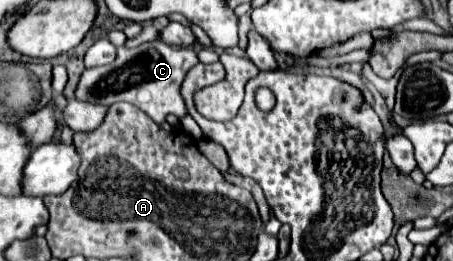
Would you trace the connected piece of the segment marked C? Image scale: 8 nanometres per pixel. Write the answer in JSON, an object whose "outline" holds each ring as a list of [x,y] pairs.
{"outline":[[[161,40],[145,42],[137,48],[119,46],[115,62],[83,72],[75,96],[77,100],[107,106],[115,102],[131,102],[147,112],[157,124],[163,124],[167,114],[175,114],[181,120],[183,116],[187,116],[187,106],[181,96],[181,84],[189,68],[197,62],[199,58],[191,48],[173,48]]]}

